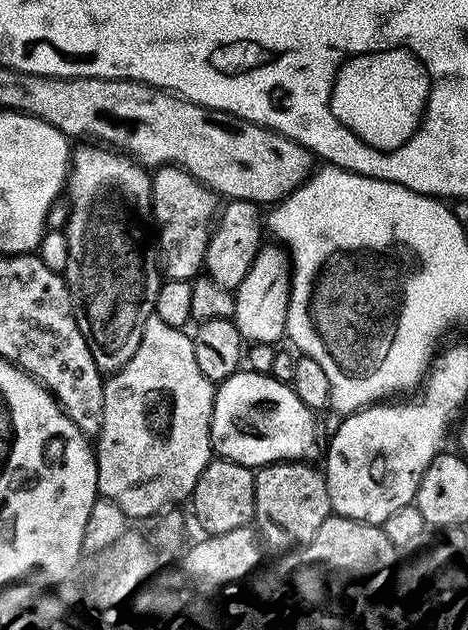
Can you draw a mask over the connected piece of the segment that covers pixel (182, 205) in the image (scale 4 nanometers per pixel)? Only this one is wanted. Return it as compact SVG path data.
M163 165L153 172L152 219L158 222L156 247L164 264L166 279L190 281L198 270L203 270L206 246L210 243L211 224L215 222L219 207L220 203L214 192L181 167Z

